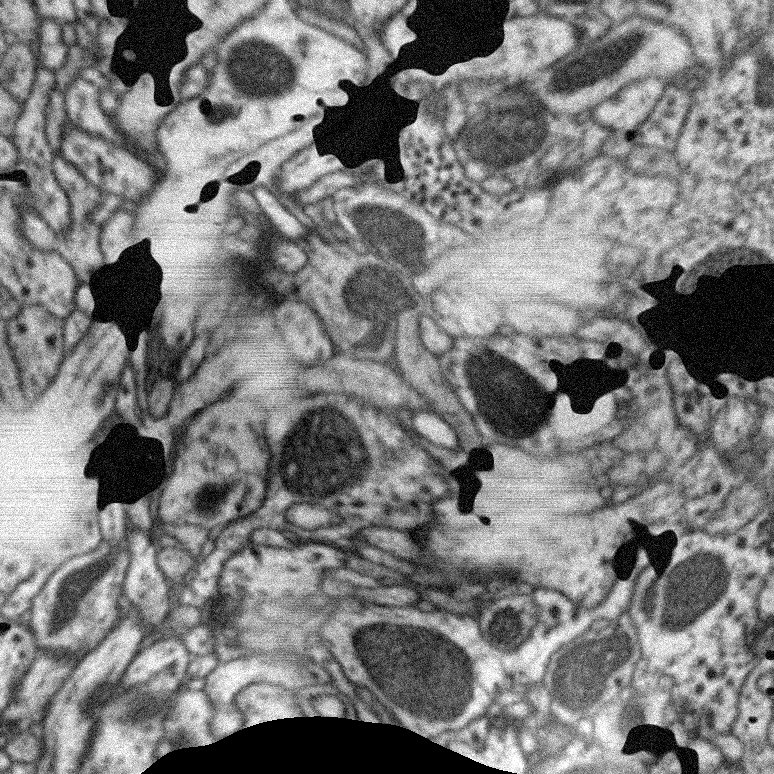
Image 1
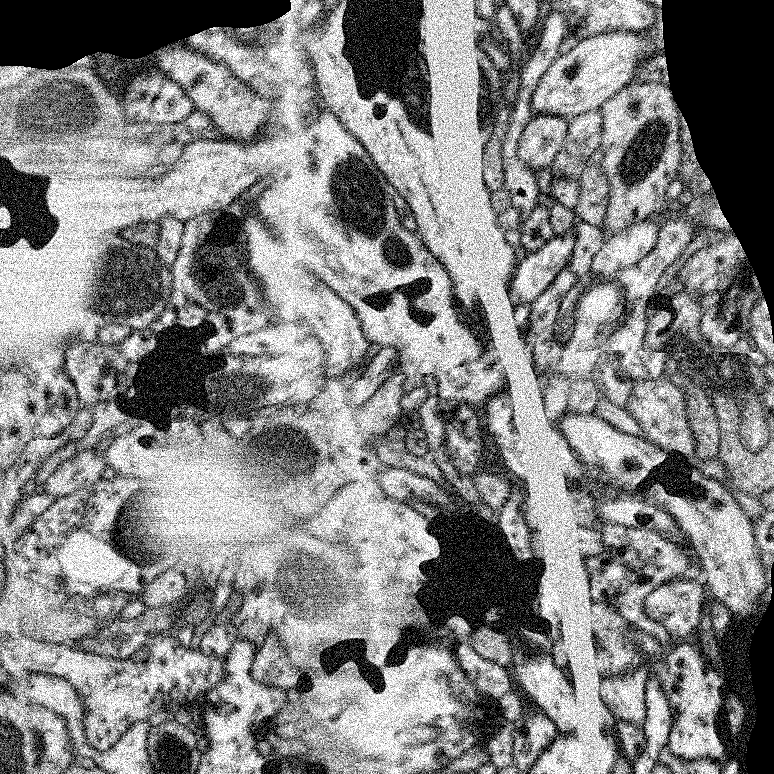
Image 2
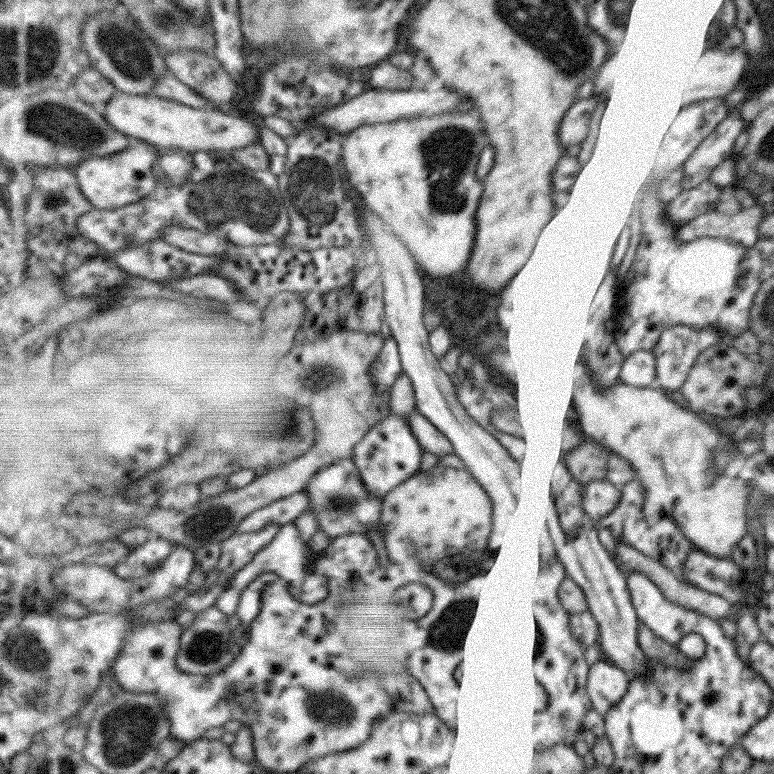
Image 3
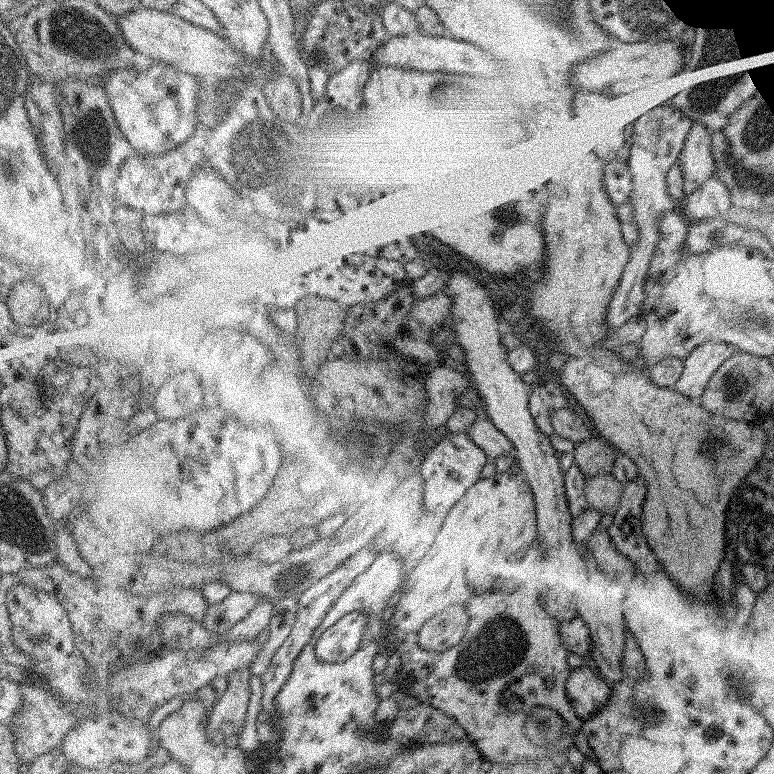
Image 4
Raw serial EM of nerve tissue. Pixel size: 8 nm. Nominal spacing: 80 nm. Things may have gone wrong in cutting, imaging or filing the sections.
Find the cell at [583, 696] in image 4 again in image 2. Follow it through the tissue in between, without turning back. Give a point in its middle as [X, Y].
[534, 735]

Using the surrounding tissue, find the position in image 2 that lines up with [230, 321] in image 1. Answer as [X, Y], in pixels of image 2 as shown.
[423, 459]

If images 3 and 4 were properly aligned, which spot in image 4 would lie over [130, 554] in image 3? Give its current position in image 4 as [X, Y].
[214, 603]

